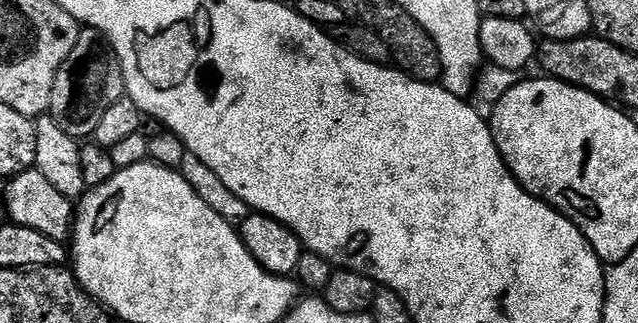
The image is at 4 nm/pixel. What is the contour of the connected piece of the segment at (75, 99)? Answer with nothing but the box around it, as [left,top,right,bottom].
[48,29,126,140]

